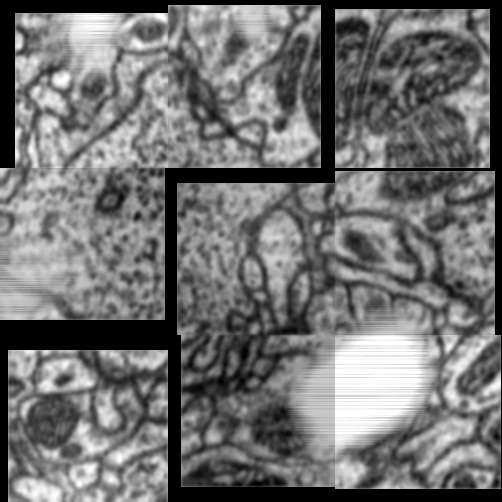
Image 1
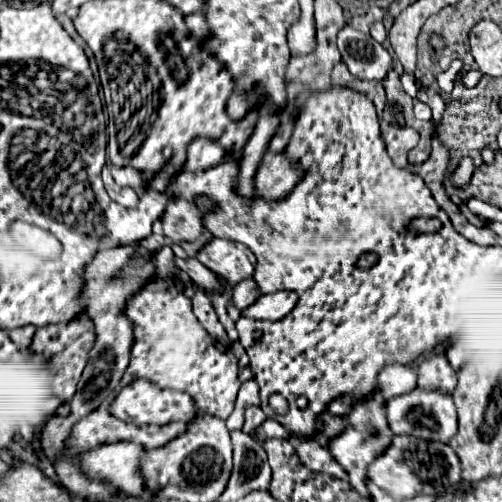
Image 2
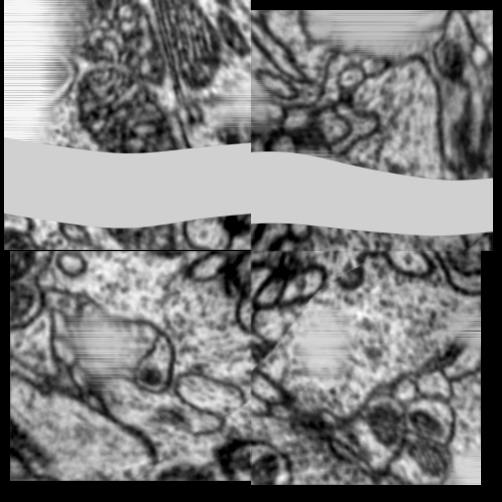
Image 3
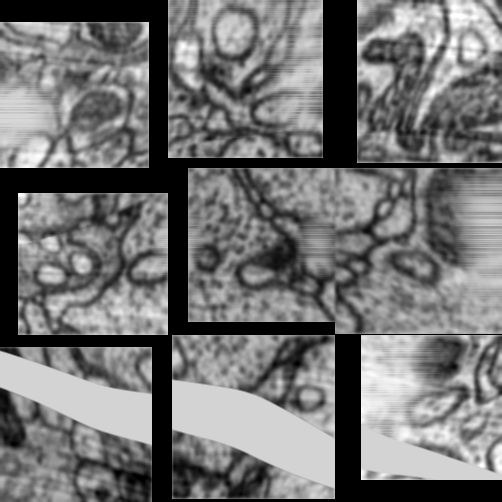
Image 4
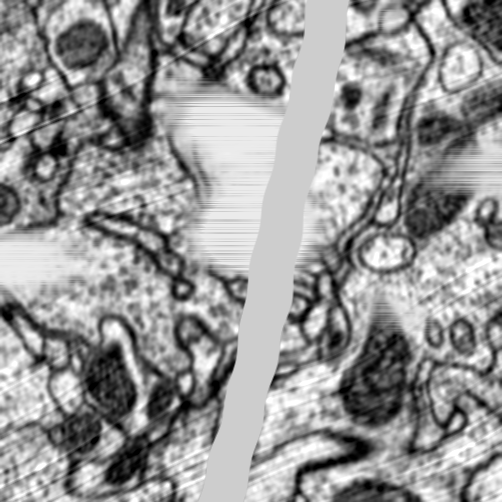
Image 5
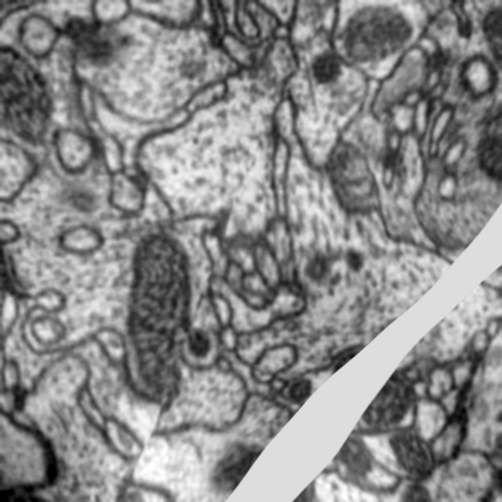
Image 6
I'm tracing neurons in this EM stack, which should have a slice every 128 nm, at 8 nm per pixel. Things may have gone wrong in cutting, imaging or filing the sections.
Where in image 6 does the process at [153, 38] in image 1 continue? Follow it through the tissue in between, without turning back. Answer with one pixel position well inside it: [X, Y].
[378, 26]

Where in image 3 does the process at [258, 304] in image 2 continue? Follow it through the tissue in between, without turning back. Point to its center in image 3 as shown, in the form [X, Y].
[300, 286]

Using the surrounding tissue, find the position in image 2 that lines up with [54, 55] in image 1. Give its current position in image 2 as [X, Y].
[431, 89]

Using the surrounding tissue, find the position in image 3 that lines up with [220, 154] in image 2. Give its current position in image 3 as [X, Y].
[285, 118]

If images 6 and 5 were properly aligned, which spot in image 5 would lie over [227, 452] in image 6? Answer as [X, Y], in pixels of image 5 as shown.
[260, 466]

